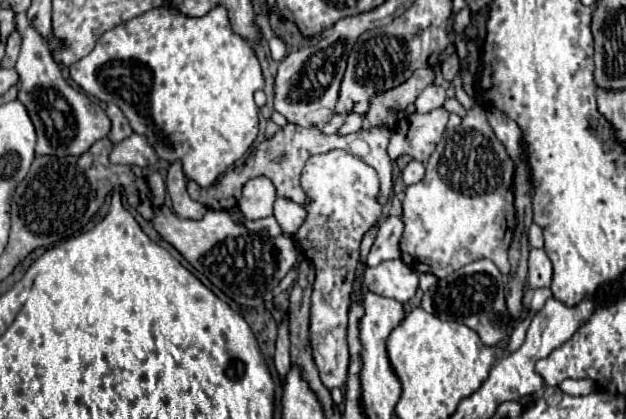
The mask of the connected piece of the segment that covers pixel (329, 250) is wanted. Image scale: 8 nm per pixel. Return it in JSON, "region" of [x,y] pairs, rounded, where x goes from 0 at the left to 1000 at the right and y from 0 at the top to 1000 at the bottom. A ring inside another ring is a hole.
{"region":[[[526,360],[503,370],[490,384],[481,413],[481,451],[494,470],[487,484],[490,523],[478,542],[471,575],[487,599],[487,613],[503,632],[503,675],[497,704],[497,776],[494,809],[500,833],[500,857],[510,881],[513,909],[522,928],[548,924],[554,905],[558,828],[554,828],[554,742],[558,699],[564,695],[567,647],[573,628],[573,580],[580,556],[609,518],[605,470],[605,422],[596,399],[567,379],[554,360]],[[529,800],[535,809],[535,876],[526,876],[516,838],[513,804]]]}

